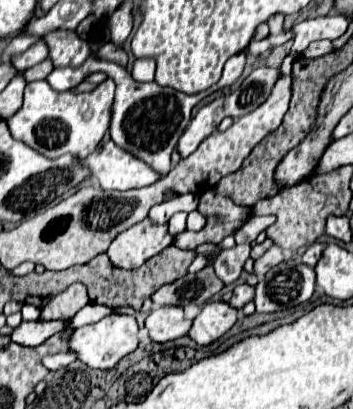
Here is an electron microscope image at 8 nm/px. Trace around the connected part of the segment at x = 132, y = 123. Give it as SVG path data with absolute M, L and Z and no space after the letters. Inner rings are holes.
M244 51L232 55L224 65L222 79L216 85L212 85L210 89L206 89L206 91L202 91L198 95L186 95L186 93L180 93L180 91L174 91L174 89L168 89L168 87L166 87L166 93L162 93L162 85L158 85L156 81L140 83L140 81L132 79L130 71L126 71L124 67L120 67L116 63L110 63L110 61L98 61L98 59L94 59L94 55L90 55L88 61L78 69L56 67L46 77L46 81L56 91L68 91L79 85L88 76L88 73L94 73L94 71L108 73L116 81L114 115L112 115L112 123L110 123L110 135L112 135L114 143L118 147L130 151L136 159L140 159L146 165L150 165L160 177L166 177L168 171L170 171L170 155L176 149L176 143L178 143L180 135L184 133L184 129L186 129L186 125L190 121L190 111L194 109L194 105L200 103L210 93L232 85L242 75L244 65L246 65L246 53Z

